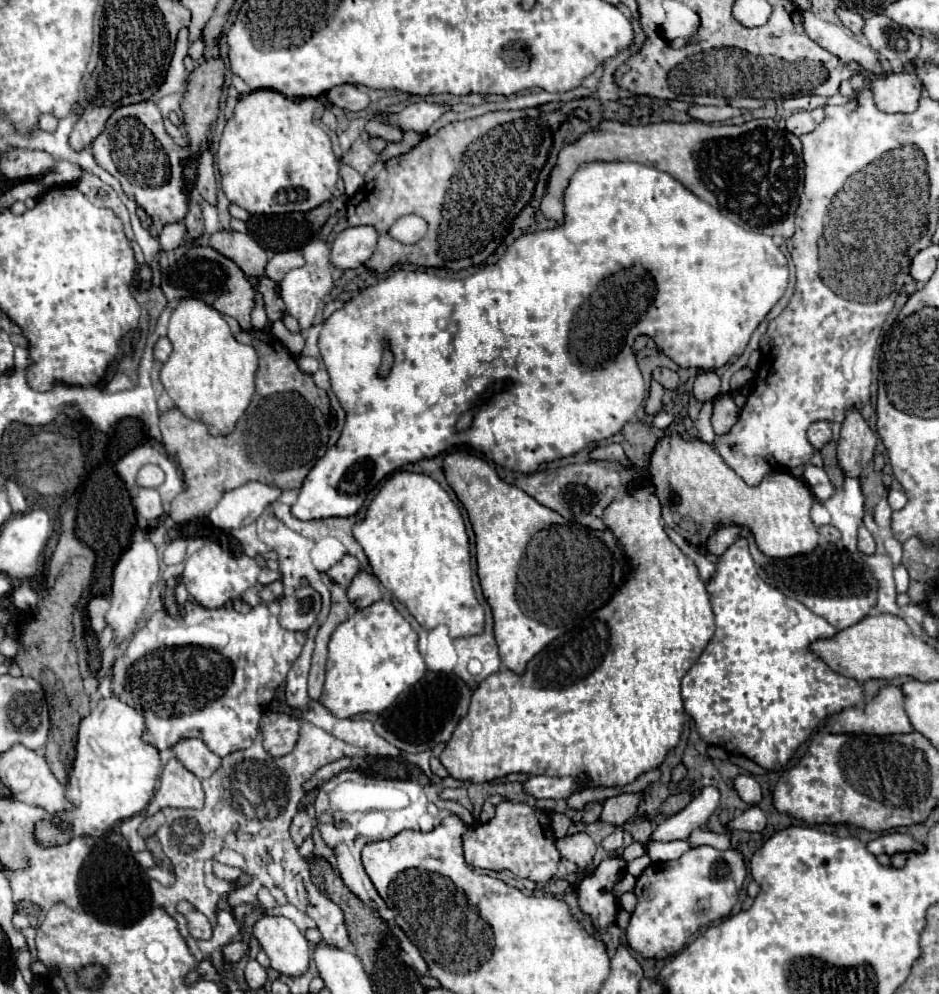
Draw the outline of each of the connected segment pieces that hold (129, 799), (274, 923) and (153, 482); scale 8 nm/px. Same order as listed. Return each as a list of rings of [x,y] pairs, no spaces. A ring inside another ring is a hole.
[[[117,697],[101,699],[97,707],[83,717],[79,725],[79,737],[77,737],[77,747],[75,747],[75,761],[73,767],[67,775],[67,785],[65,785],[65,797],[71,803],[71,809],[59,811],[53,815],[53,819],[43,819],[35,825],[35,843],[43,849],[65,845],[75,837],[101,837],[107,829],[111,829],[117,821],[139,815],[151,801],[153,791],[155,791],[155,781],[161,771],[161,761],[159,761],[159,751],[153,745],[143,743],[141,733],[143,733],[143,717],[135,713],[129,705],[123,705]],[[63,821],[67,823],[67,829],[61,829],[57,823]]]
[[[261,915],[253,925],[253,935],[281,975],[297,977],[309,969],[309,943],[291,919]]]
[[[143,465],[137,473],[139,487],[159,487],[165,481],[165,473],[157,465]]]

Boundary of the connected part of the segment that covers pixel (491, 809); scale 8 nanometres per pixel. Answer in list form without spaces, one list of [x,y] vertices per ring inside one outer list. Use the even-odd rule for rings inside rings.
[[[495,795],[495,797],[489,797],[485,803],[483,803],[483,809],[481,809],[481,813],[479,813],[479,817],[477,817],[477,821],[479,823],[489,823],[491,819],[493,819],[493,815],[495,815],[495,805],[501,801],[503,797],[499,797],[499,795]]]

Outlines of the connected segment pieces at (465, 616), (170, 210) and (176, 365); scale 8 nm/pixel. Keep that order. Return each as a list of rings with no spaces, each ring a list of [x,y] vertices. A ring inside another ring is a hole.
[[[411,471],[393,473],[371,501],[365,519],[355,523],[353,537],[363,547],[373,575],[397,601],[409,609],[423,629],[447,625],[451,637],[469,637],[483,631],[485,615],[473,593],[469,535],[465,531],[463,515],[447,491],[429,475]]]
[[[141,101],[115,109],[113,115],[107,119],[105,131],[91,143],[91,151],[97,165],[119,179],[127,197],[135,199],[135,203],[143,207],[147,215],[151,215],[151,219],[155,221],[151,229],[153,235],[159,235],[165,223],[183,221],[183,217],[189,213],[191,201],[199,201],[197,189],[189,187],[183,173],[187,149],[181,149],[167,135],[163,127],[163,115],[153,101]],[[135,127],[139,127],[139,131],[135,131]]]
[[[199,299],[179,301],[171,315],[167,337],[173,343],[173,353],[159,377],[175,407],[185,417],[205,423],[211,435],[233,433],[255,393],[255,375],[259,369],[255,349],[235,341],[221,313]]]

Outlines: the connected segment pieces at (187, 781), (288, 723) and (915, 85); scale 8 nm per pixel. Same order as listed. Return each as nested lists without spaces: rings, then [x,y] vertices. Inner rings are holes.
[[[169,759],[159,777],[159,791],[155,793],[155,803],[163,807],[203,807],[203,789],[201,781],[187,771],[177,759]]]
[[[265,713],[261,721],[263,747],[271,757],[287,755],[297,741],[299,721],[285,713]]]
[[[911,73],[875,77],[871,83],[875,104],[885,113],[913,113],[923,91],[919,79]]]

